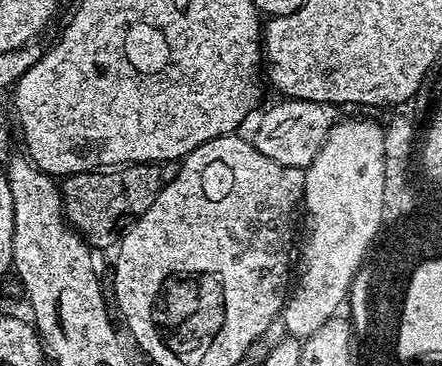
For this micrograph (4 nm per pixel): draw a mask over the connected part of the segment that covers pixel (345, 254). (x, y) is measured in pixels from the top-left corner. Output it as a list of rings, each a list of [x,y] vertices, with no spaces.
[[[347,118],[336,121],[335,126],[325,136],[325,144],[305,170],[302,205],[311,215],[307,222],[311,227],[307,230],[307,243],[303,246],[303,271],[298,271],[299,287],[290,291],[284,301],[281,315],[281,326],[288,335],[297,339],[308,338],[331,318],[340,313],[339,305],[349,298],[351,282],[356,272],[364,265],[368,257],[367,249],[371,241],[379,234],[375,222],[384,225],[382,220],[382,196],[385,183],[385,140],[384,127],[371,118]]]

